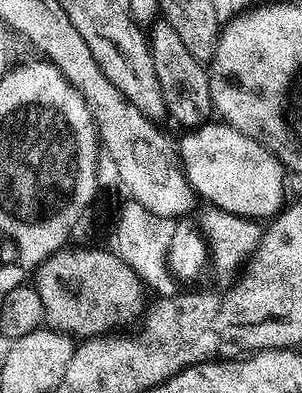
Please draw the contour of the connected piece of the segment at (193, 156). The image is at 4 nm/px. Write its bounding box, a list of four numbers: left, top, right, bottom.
[177,120,285,220]

